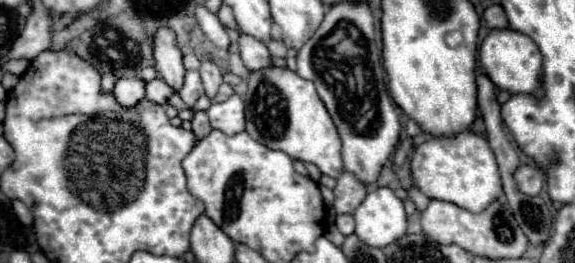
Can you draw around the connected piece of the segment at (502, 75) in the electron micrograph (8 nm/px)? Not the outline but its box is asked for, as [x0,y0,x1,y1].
[480,29,542,95]

